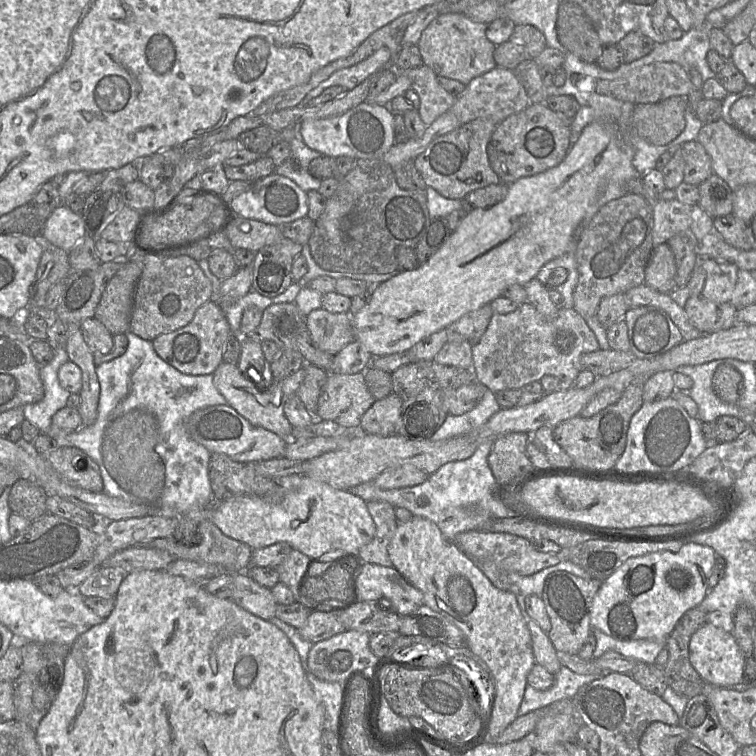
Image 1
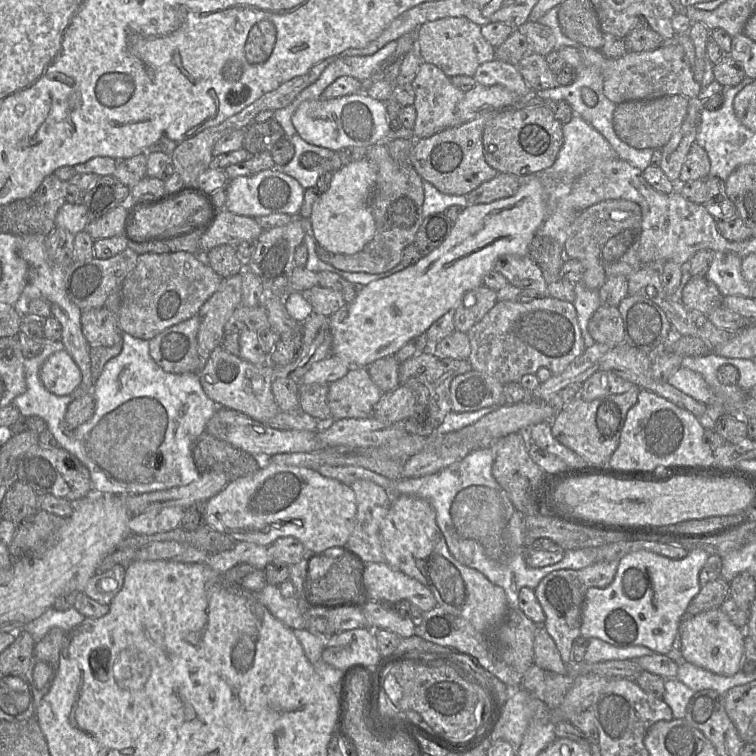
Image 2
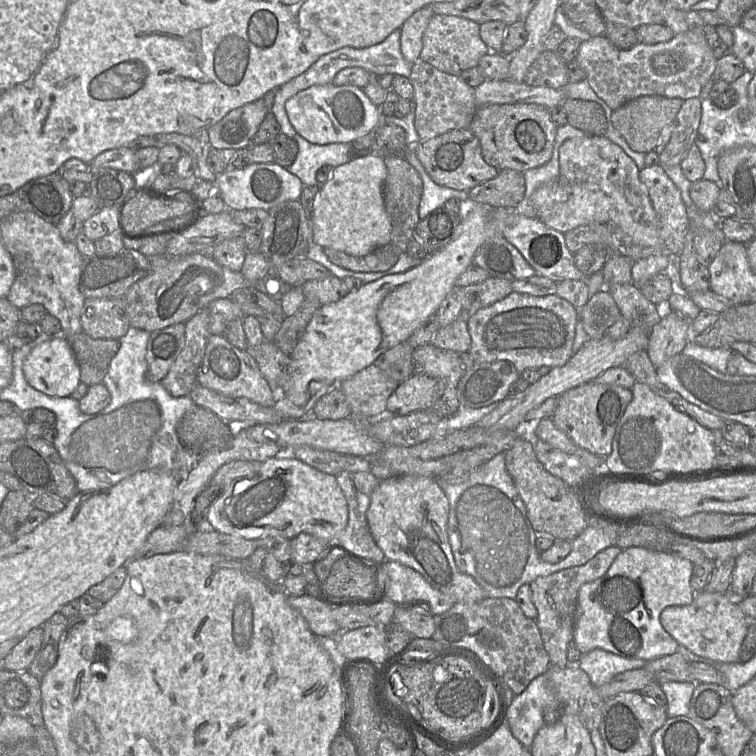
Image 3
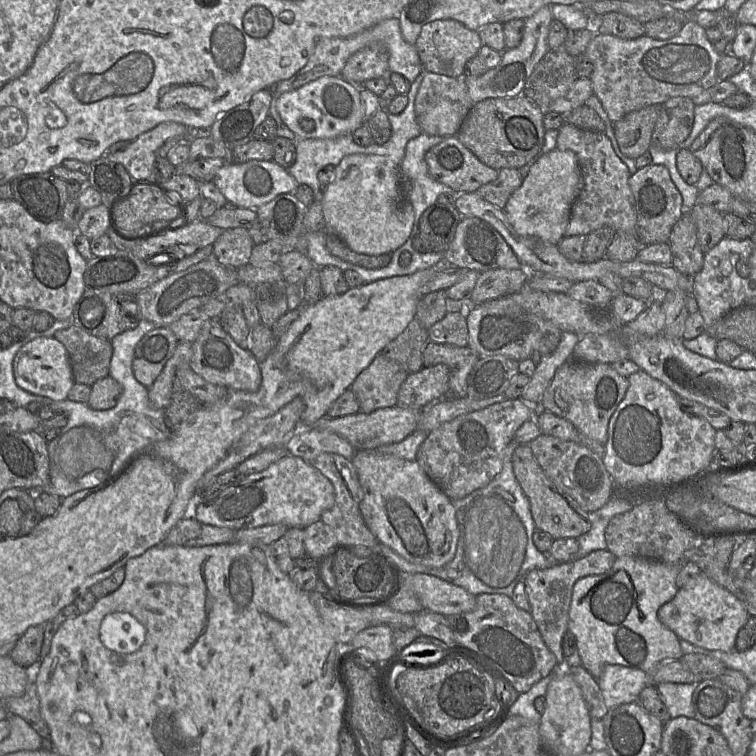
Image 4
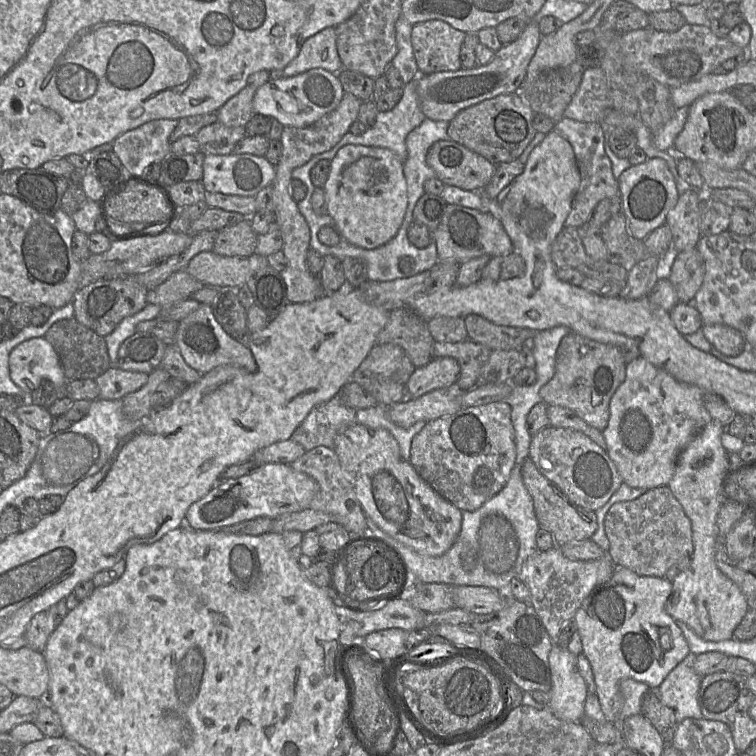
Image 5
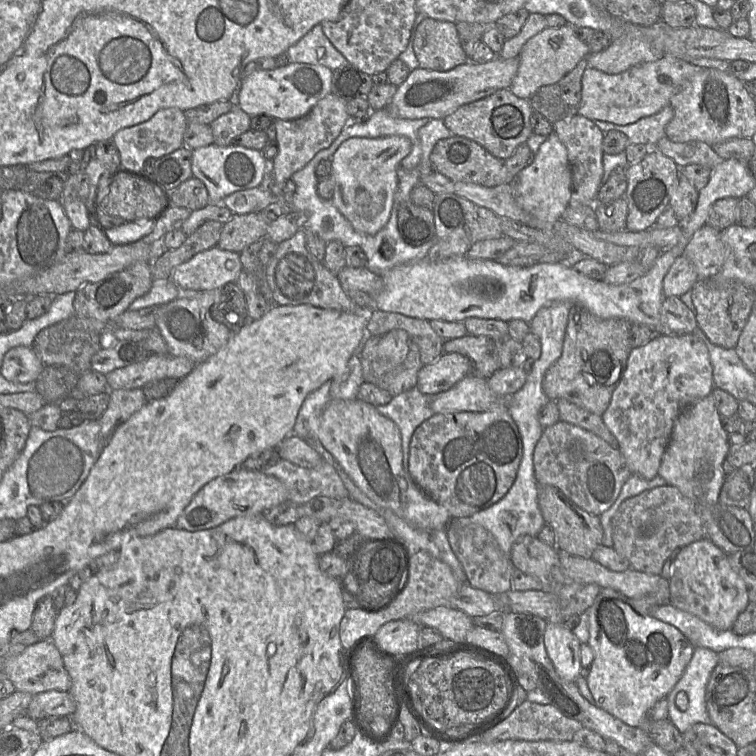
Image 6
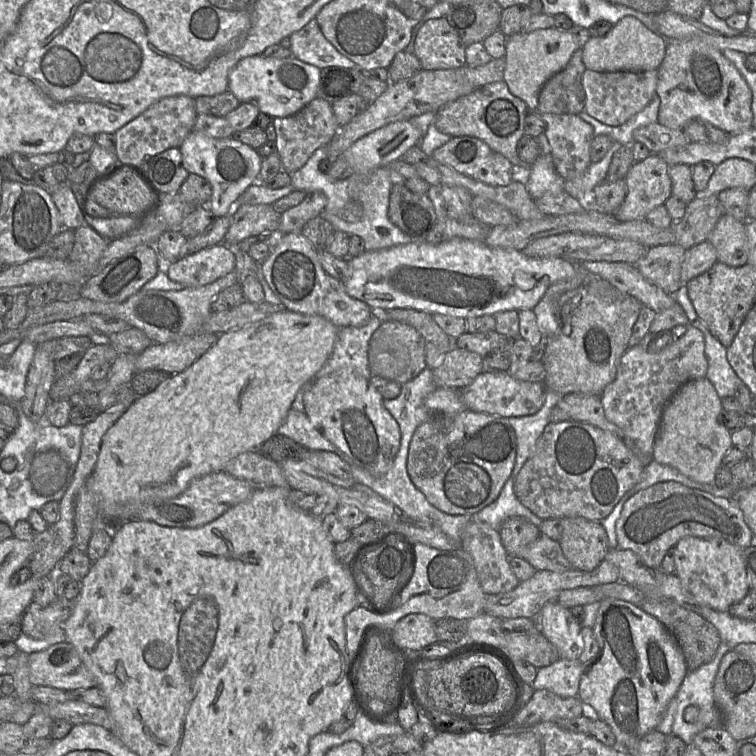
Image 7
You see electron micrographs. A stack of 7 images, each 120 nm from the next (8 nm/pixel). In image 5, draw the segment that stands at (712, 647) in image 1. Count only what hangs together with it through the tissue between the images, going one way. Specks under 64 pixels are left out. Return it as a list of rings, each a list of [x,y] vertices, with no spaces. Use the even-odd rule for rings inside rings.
[[[712,419],[680,452],[675,472],[667,486],[691,522],[693,553],[690,566],[672,582],[665,610],[674,621],[681,621],[703,640],[718,642],[733,638],[747,611],[748,602],[741,589],[717,567],[717,515],[722,504],[720,486],[727,469],[726,450],[721,443],[723,426]]]

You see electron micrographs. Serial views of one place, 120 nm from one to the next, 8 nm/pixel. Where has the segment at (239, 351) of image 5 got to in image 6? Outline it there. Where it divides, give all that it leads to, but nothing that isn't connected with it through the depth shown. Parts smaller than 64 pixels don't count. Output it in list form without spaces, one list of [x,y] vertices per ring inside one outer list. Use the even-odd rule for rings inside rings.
[[[220,289],[205,290],[195,296],[177,297],[166,304],[153,305],[158,306],[155,327],[165,339],[169,354],[200,363],[227,344],[233,332],[211,316],[211,306],[219,294]]]

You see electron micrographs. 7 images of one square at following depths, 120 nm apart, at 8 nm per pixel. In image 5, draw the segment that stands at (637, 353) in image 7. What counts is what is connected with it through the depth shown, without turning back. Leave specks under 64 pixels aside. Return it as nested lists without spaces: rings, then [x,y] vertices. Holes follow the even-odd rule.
[[[643,356],[626,364],[625,379],[610,399],[609,420],[602,431],[607,444],[607,454],[625,484],[632,488],[649,490],[669,483],[674,475],[680,452],[703,427],[712,421],[703,405],[702,395],[703,391],[699,387],[676,380]]]

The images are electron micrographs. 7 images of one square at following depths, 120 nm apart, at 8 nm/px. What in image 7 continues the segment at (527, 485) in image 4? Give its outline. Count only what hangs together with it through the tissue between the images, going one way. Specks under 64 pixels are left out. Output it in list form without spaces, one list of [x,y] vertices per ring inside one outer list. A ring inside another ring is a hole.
[[[563,517],[560,523],[562,532],[558,542],[571,566],[585,572],[598,567],[609,551],[608,537],[599,521]]]

